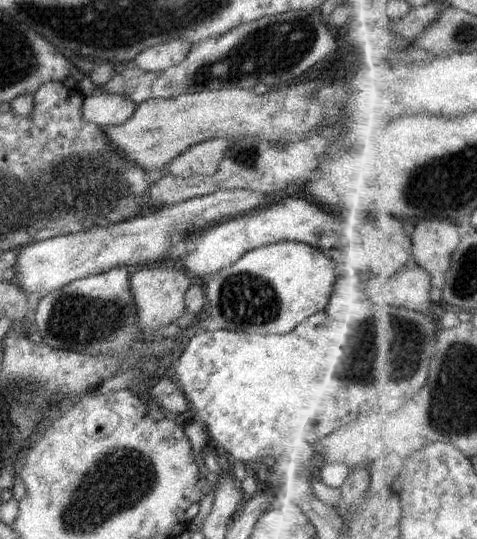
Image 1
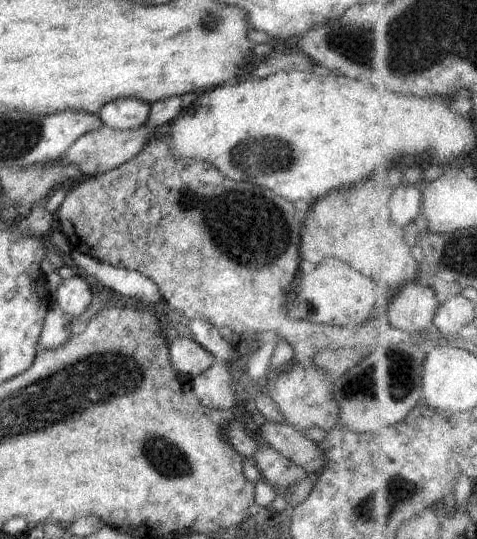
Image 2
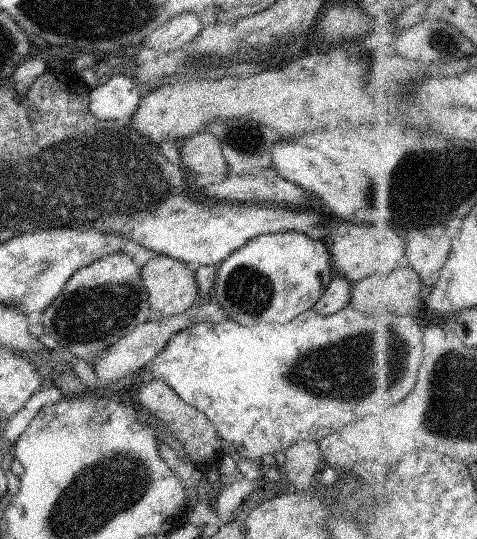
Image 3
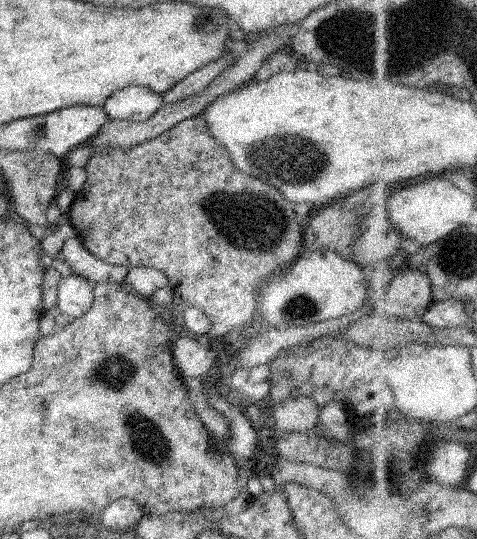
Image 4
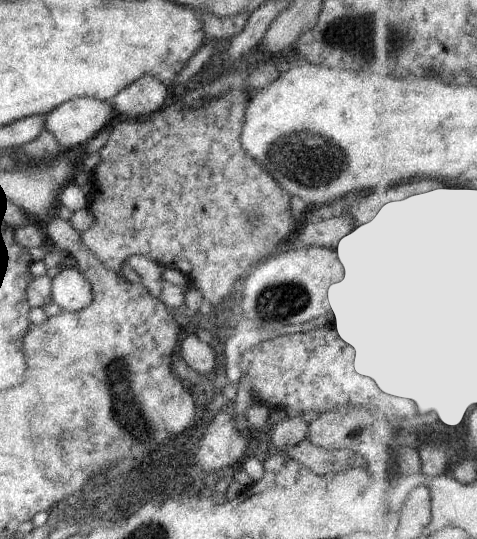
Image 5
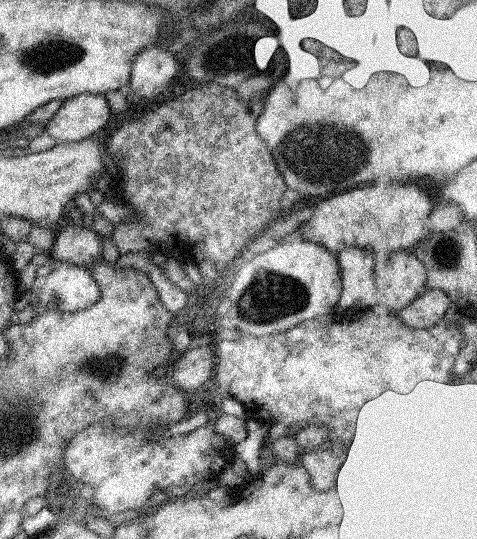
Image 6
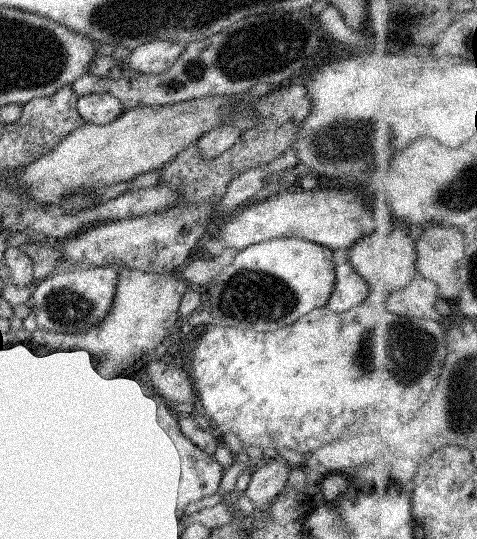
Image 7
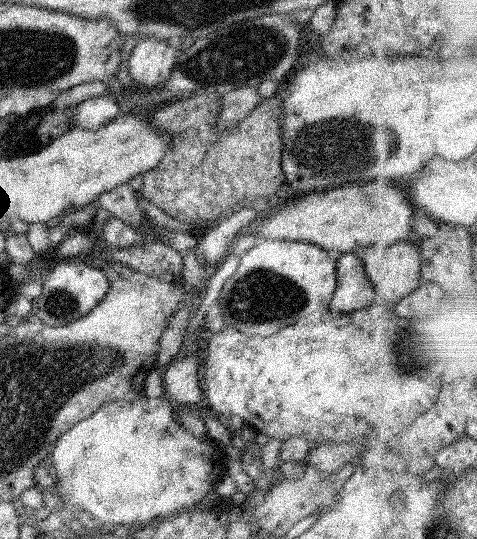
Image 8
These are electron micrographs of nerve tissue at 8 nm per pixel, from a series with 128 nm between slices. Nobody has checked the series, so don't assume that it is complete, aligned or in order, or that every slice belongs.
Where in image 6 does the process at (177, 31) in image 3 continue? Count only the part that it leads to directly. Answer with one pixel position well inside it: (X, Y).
(156, 69)

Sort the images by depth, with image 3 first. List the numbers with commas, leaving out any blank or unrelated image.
3, 1, 7, 8, 6, 5, 4, 2

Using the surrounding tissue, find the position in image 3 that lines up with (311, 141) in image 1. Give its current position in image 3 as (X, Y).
(312, 135)

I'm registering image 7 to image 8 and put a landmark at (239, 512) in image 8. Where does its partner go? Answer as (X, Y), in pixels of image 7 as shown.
(239, 512)

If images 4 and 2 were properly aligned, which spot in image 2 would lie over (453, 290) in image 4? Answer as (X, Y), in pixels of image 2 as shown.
(453, 290)

